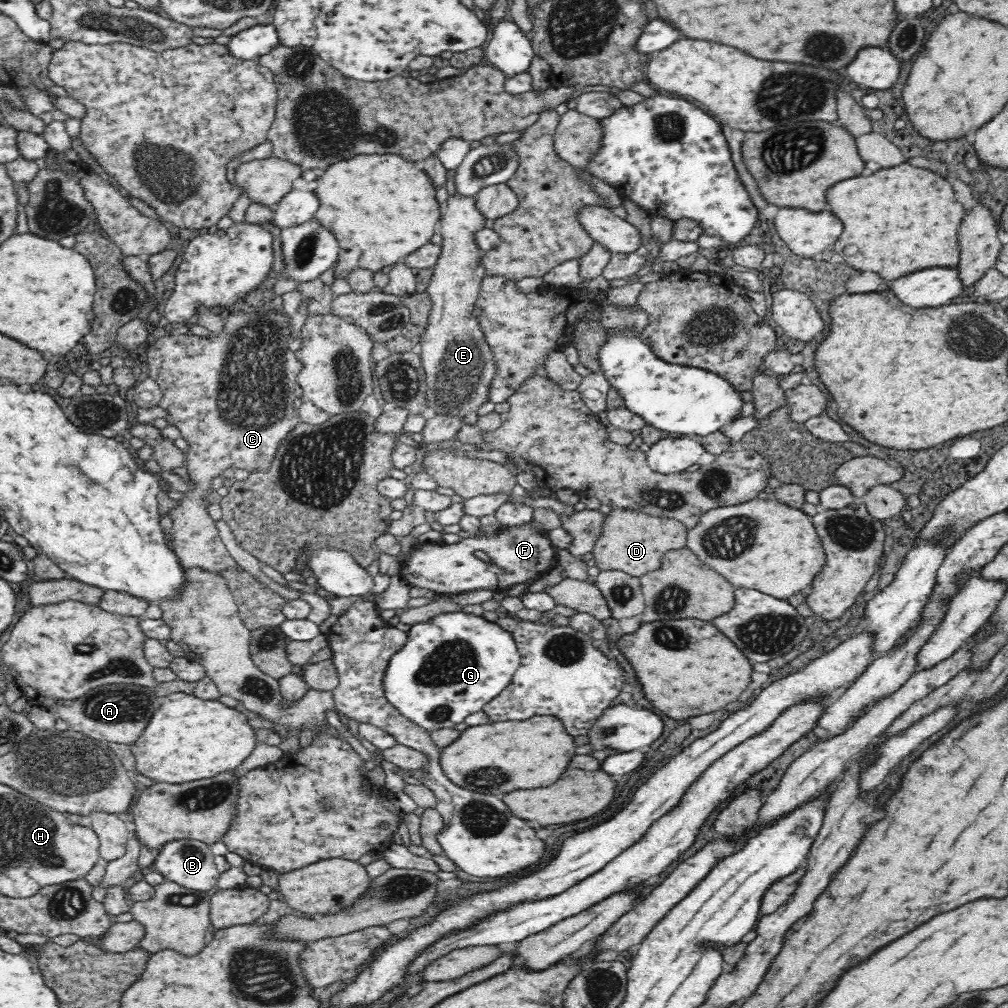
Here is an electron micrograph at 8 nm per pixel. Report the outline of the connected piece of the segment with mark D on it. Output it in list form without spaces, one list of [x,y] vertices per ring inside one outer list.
[[[612,509],[605,516],[602,526],[602,533],[594,542],[591,552],[600,571],[621,570],[630,576],[641,577],[660,568],[664,552],[686,546],[686,528],[678,520],[652,516],[638,510]]]

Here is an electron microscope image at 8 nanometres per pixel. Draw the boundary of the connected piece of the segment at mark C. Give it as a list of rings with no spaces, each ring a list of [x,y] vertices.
[[[238,310],[236,312],[230,312],[230,315],[226,317],[222,329],[220,331],[210,331],[209,336],[198,336],[194,334],[166,334],[159,339],[155,340],[146,350],[146,360],[149,366],[149,376],[151,376],[162,389],[162,400],[158,404],[159,408],[164,409],[168,415],[166,415],[166,421],[168,427],[172,426],[180,432],[180,438],[184,439],[188,443],[188,447],[184,451],[185,453],[185,467],[188,471],[188,476],[192,482],[192,488],[184,492],[184,496],[178,500],[178,504],[168,512],[170,518],[172,518],[172,531],[174,532],[174,544],[172,544],[172,549],[174,549],[175,555],[179,558],[179,563],[181,567],[186,570],[189,568],[194,568],[197,566],[202,570],[212,570],[214,573],[221,573],[224,571],[242,571],[240,566],[234,561],[232,557],[228,554],[226,546],[222,543],[222,540],[218,534],[217,523],[210,519],[209,516],[209,504],[206,501],[208,498],[208,493],[212,489],[212,481],[217,477],[221,477],[224,471],[228,469],[242,469],[248,471],[250,474],[252,472],[268,472],[270,466],[276,458],[278,447],[282,444],[282,440],[285,440],[290,432],[294,431],[294,428],[298,427],[299,416],[296,415],[297,406],[295,406],[296,400],[296,388],[299,387],[299,382],[297,381],[298,373],[303,369],[303,362],[298,360],[297,352],[292,351],[288,344],[294,340],[292,337],[292,325],[290,323],[290,318],[286,313],[278,313],[277,311],[269,310],[265,312],[258,312],[256,310],[251,312],[246,312],[244,310]]]

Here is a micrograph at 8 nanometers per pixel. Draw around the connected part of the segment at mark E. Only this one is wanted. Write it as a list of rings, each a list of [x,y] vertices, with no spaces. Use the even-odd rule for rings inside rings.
[[[454,194],[448,198],[447,207],[441,216],[442,245],[441,255],[433,268],[433,275],[427,284],[427,292],[430,294],[432,307],[428,312],[426,328],[420,335],[420,360],[425,372],[427,384],[427,405],[430,414],[448,415],[451,418],[460,418],[463,423],[476,425],[477,411],[486,402],[490,402],[490,390],[493,378],[499,371],[495,363],[490,345],[486,342],[486,335],[479,325],[478,317],[472,316],[475,302],[478,300],[479,288],[485,277],[485,270],[480,262],[484,254],[474,241],[474,234],[484,228],[486,217],[476,209],[475,198]]]

